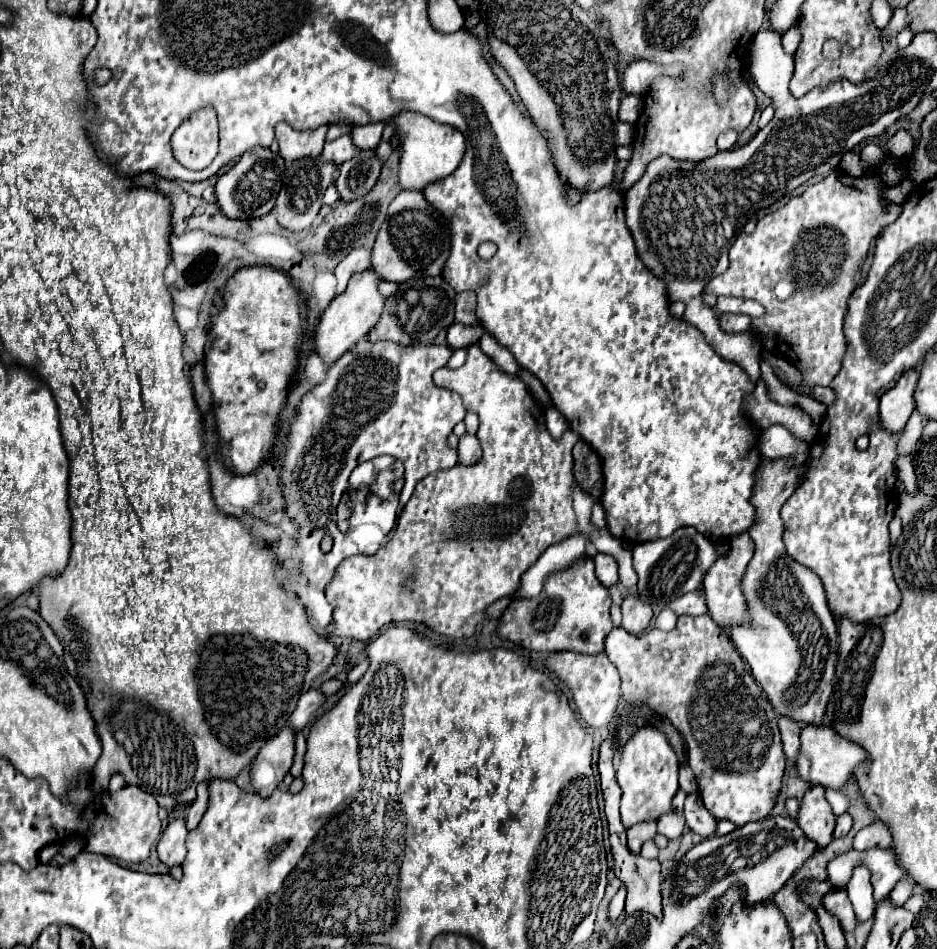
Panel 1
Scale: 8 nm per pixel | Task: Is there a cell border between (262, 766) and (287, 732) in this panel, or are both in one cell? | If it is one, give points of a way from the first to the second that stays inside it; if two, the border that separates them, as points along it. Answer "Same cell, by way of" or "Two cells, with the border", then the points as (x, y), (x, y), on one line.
Same cell, by way of (271, 752)

